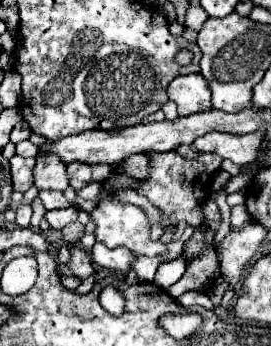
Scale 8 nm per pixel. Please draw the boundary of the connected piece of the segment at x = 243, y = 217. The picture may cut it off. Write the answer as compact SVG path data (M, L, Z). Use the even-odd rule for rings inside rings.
M235 206L235 208L231 208L231 226L239 228L239 226L243 226L247 220L249 220L249 214L247 214L247 208L245 208L245 206Z

